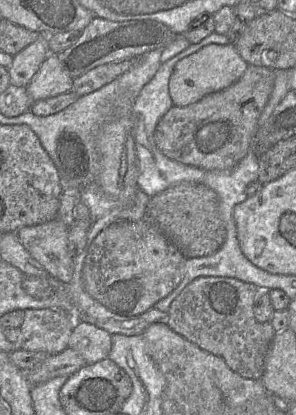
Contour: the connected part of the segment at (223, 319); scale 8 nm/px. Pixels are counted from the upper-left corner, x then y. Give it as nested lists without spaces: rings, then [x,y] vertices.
[[[198,277],[191,281],[172,301],[165,319],[168,327],[191,343],[224,360],[235,373],[247,379],[261,379],[268,348],[275,336],[270,322],[259,323],[253,305],[257,287],[230,277]]]

